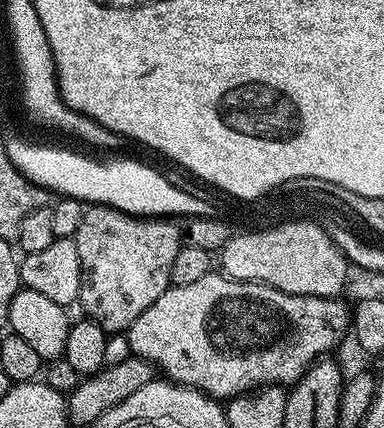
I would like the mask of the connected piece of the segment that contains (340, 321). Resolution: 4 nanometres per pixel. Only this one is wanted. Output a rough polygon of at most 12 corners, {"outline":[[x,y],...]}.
{"outline":[[210,273],[126,334],[231,401],[297,383],[350,331],[339,298]]}

